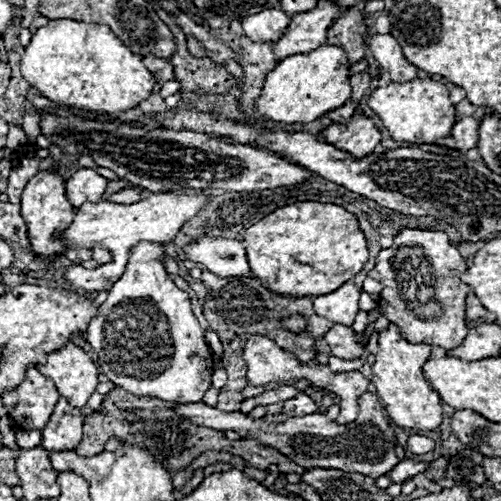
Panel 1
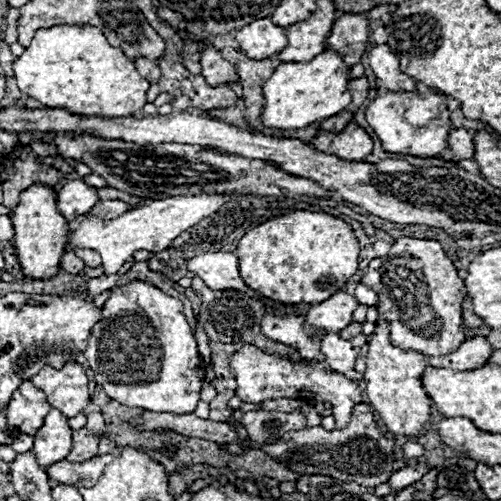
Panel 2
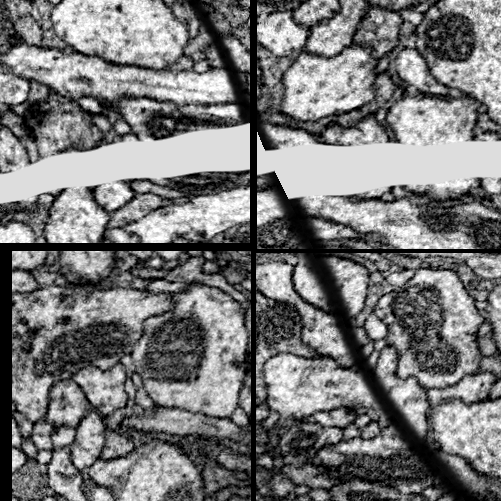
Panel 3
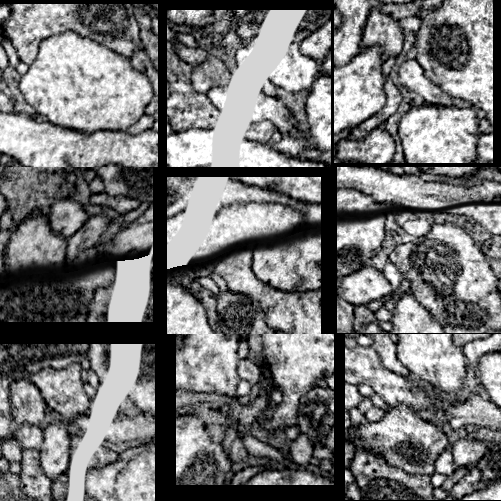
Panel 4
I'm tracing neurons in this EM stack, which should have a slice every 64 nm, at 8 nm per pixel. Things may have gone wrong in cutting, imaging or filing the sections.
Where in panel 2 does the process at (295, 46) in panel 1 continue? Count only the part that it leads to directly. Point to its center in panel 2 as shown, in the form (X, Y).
(306, 40)

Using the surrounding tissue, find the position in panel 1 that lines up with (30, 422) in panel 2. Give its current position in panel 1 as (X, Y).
(37, 413)

